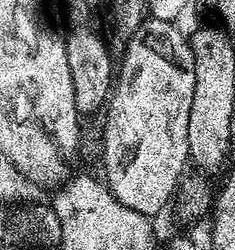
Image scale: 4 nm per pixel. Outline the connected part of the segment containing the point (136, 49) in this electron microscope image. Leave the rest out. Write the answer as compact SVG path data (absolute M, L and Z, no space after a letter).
M145 18L138 27L127 37L128 49L124 52L124 61L119 61L118 75L114 80L112 95L106 105L106 113L108 117L104 120L104 173L103 179L106 181L109 190L118 198L118 202L122 202L126 206L130 206L130 210L138 210L144 216L149 218L155 217L155 212L160 212L168 204L168 199L175 197L178 192L178 185L181 183L182 177L185 175L184 167L190 164L188 154L188 127L190 126L190 106L194 102L194 54L192 53L192 45L187 35L176 29L177 25L171 20L154 20Z

